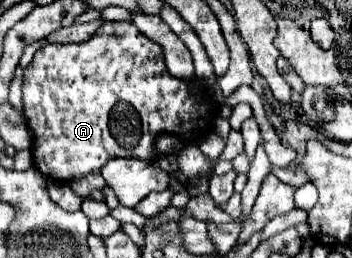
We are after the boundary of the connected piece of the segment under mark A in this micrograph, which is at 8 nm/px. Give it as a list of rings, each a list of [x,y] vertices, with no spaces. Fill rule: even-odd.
[[[103,21],[85,43],[45,45],[35,53],[23,77],[23,115],[33,135],[33,165],[55,181],[73,181],[99,171],[115,157],[155,161],[155,139],[159,135],[187,137],[189,141],[195,133],[201,133],[203,125],[209,127],[211,119],[219,115],[219,105],[211,101],[211,93],[209,97],[205,95],[207,91],[209,87],[201,85],[201,95],[195,95],[189,83],[185,85],[185,81],[169,75],[161,45],[147,39],[133,23]]]

